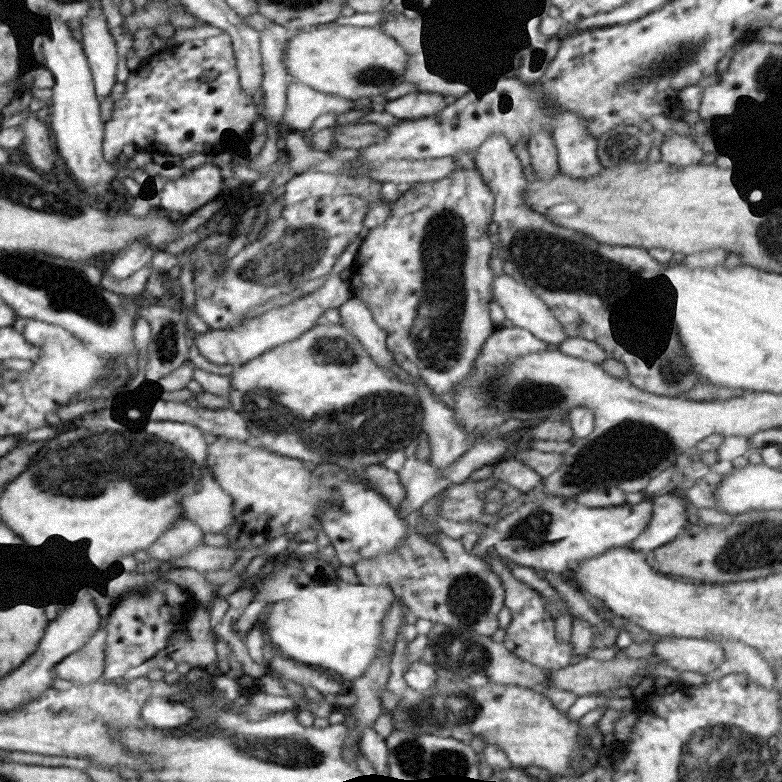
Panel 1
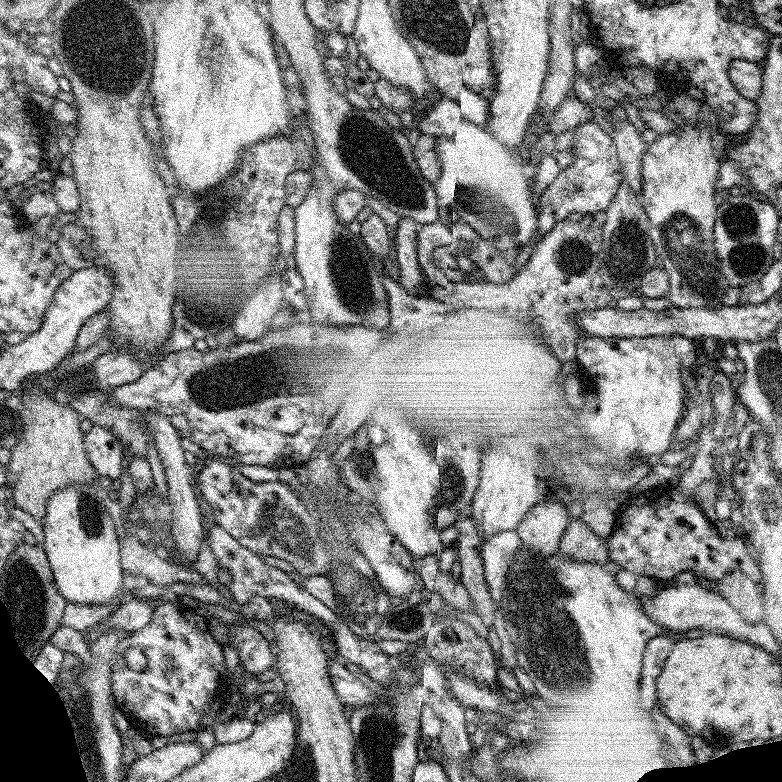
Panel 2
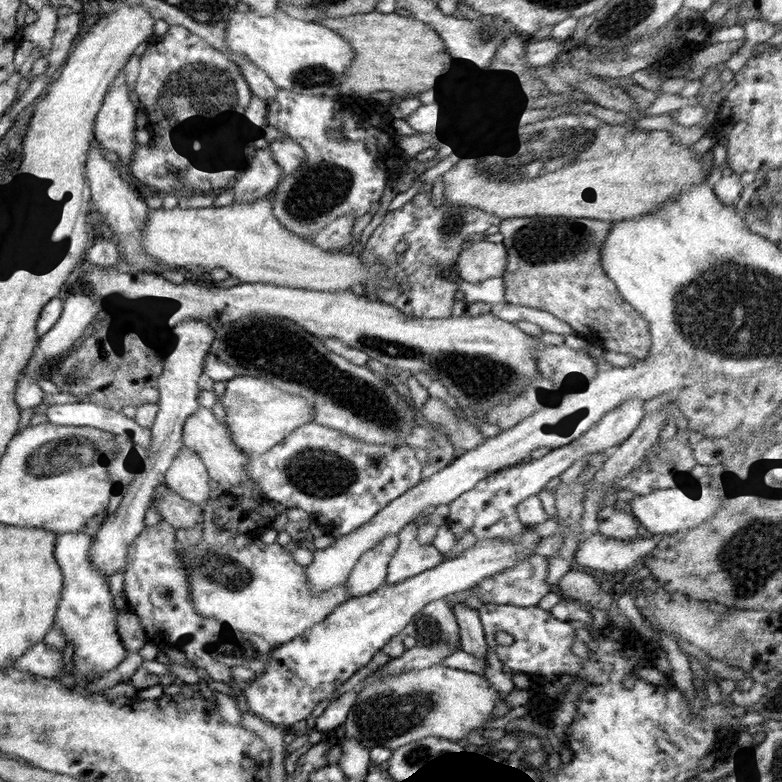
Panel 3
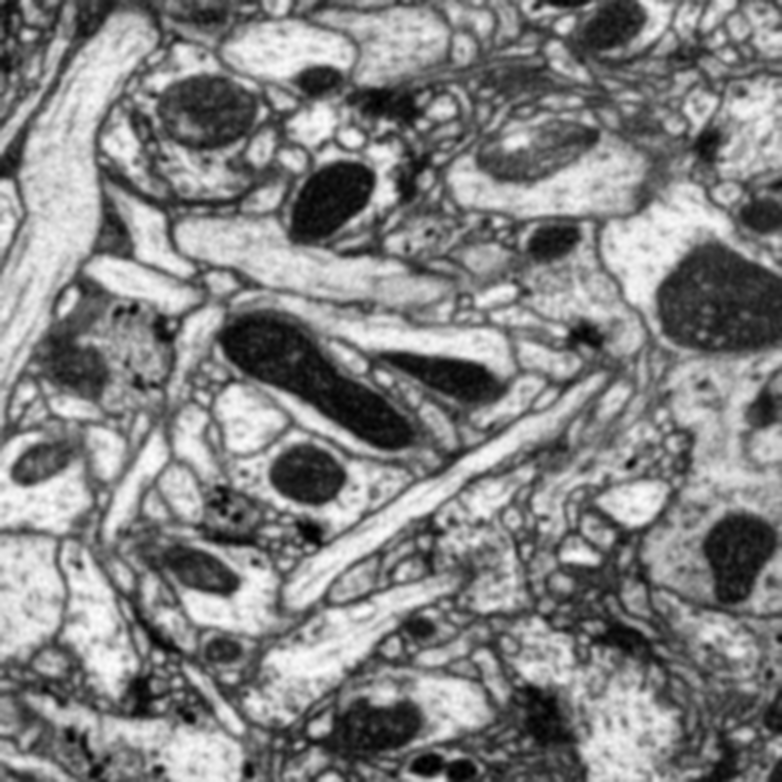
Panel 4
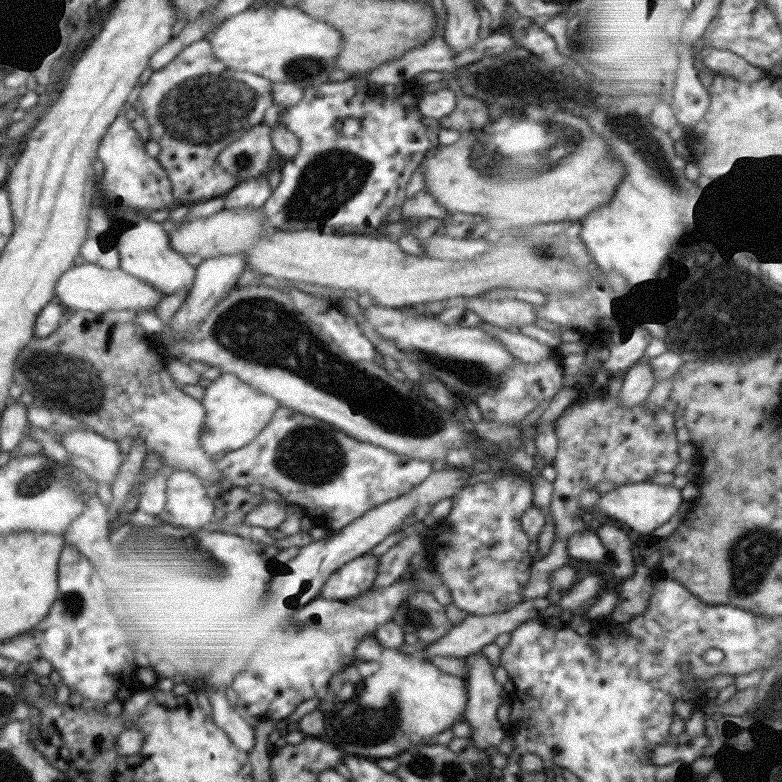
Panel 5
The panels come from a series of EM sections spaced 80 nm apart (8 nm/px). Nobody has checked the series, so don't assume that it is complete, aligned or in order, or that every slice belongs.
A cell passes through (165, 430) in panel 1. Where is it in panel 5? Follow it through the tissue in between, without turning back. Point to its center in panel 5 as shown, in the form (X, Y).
(188, 505)

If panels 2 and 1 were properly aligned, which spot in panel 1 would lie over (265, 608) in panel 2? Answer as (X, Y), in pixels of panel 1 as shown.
(220, 214)

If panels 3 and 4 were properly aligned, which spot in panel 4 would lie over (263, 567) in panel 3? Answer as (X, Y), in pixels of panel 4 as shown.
(254, 573)

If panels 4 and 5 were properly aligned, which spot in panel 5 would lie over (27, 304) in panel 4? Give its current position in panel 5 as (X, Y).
(10, 324)

